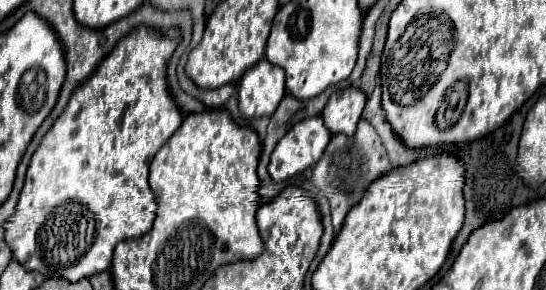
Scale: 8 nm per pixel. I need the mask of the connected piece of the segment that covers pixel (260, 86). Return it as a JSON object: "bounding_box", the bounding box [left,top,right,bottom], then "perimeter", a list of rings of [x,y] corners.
{"bounding_box":[238,59,286,119],"perimeter":[[[268,59],[258,61],[258,65],[250,67],[240,79],[238,89],[238,105],[240,113],[246,119],[272,115],[286,95],[284,89],[284,69],[270,63]]]}

